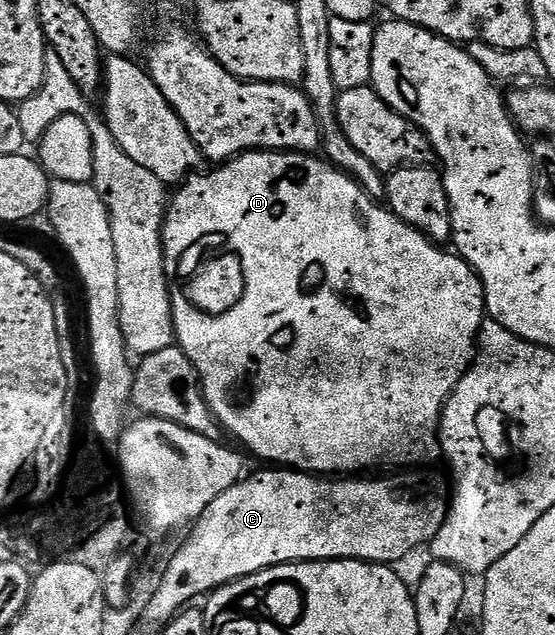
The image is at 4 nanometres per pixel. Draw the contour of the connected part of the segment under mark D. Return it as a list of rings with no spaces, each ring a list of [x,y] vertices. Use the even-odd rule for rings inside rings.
[[[244,151],[217,164],[215,171],[207,175],[194,175],[178,192],[171,194],[168,199],[166,218],[162,220],[162,253],[166,257],[166,281],[170,284],[170,308],[174,318],[174,338],[177,346],[192,363],[198,374],[198,384],[202,387],[202,396],[208,405],[208,409],[218,420],[219,427],[227,436],[239,439],[251,456],[263,459],[263,464],[277,465],[282,469],[305,471],[323,477],[338,477],[343,473],[362,473],[365,467],[402,467],[405,463],[418,463],[422,458],[430,459],[437,456],[440,451],[438,442],[438,424],[442,418],[442,409],[446,406],[446,400],[454,392],[454,387],[466,375],[472,366],[472,358],[476,349],[476,338],[479,328],[482,327],[486,314],[486,300],[482,279],[477,271],[462,258],[461,255],[450,249],[443,249],[439,244],[433,243],[428,237],[424,237],[416,229],[409,227],[400,217],[391,213],[389,207],[383,205],[365,192],[365,189],[345,172],[339,171],[326,159],[314,153],[301,151]]]

